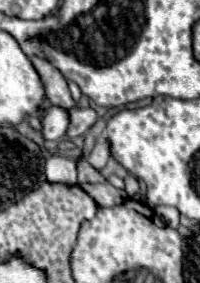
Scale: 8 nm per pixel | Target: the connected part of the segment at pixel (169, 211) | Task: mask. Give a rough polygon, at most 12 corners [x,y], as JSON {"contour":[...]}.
{"contour":[[158,207],[156,215],[170,227],[178,227],[180,213],[174,207]]}

